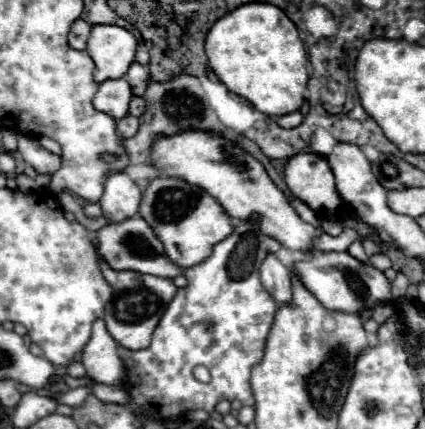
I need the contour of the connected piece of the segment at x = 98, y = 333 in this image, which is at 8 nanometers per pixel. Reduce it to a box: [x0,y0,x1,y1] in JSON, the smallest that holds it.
[82,320,126,386]

